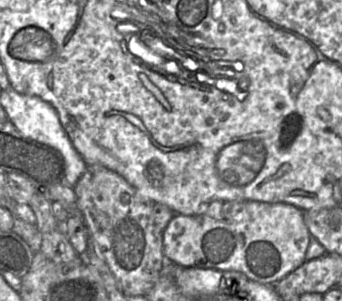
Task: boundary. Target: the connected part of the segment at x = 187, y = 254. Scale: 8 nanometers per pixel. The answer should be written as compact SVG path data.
M224 201L214 209L205 208L194 215L175 214L162 235L165 263L240 272L264 285L274 285L306 261L310 237L303 210L286 203L260 201Z

